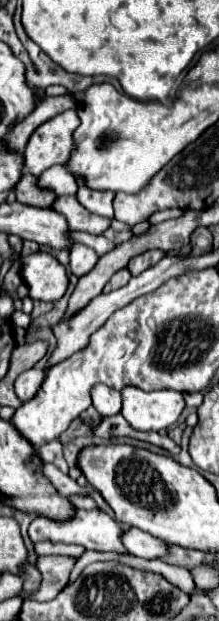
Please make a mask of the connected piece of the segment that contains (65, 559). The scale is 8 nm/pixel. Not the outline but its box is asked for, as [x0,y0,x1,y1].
[19,556,75,602]

